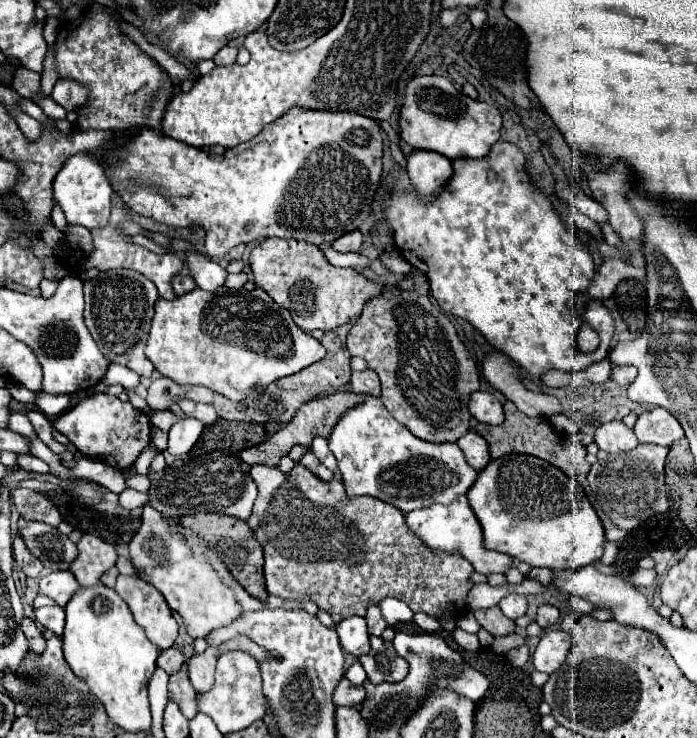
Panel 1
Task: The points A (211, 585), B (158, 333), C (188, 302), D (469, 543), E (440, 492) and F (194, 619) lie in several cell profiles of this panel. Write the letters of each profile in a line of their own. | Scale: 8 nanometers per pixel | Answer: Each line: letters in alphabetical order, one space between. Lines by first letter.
A F
B C
D
E

